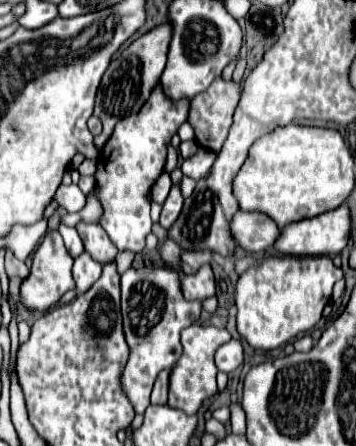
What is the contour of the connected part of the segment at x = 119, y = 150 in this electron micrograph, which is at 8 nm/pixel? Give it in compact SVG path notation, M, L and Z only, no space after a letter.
M155 86L143 108L135 116L123 118L99 152L95 190L99 190L99 202L103 202L103 218L97 224L119 250L141 252L145 248L145 238L151 232L149 192L165 170L167 142L187 120L187 112L189 100L173 102L163 94L161 86Z

